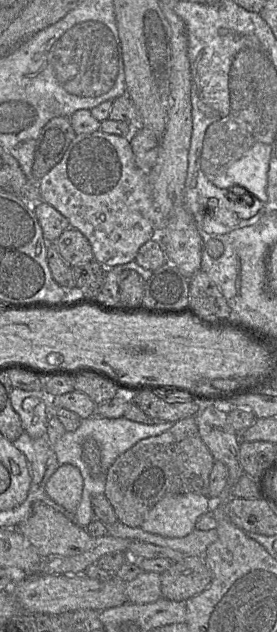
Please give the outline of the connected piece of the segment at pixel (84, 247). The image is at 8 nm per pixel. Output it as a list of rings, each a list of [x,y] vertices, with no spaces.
[[[66,229],[55,243],[62,259],[71,267],[94,261],[90,242],[77,229]]]

